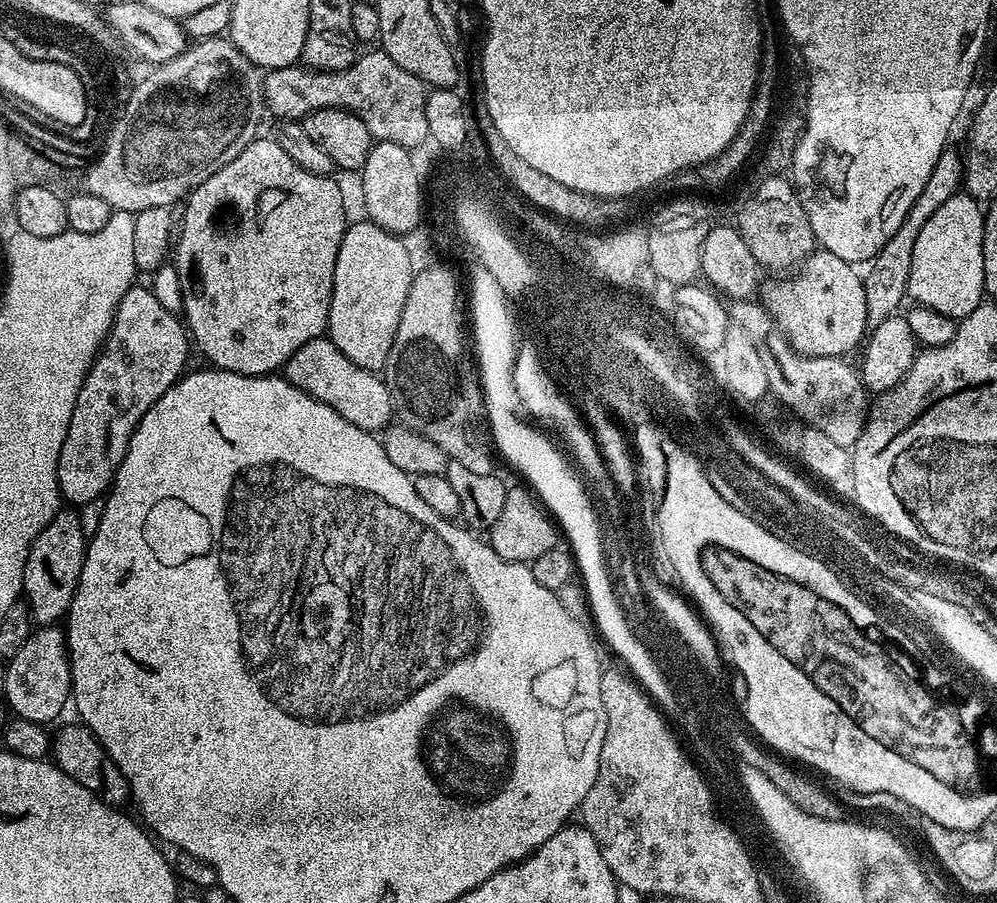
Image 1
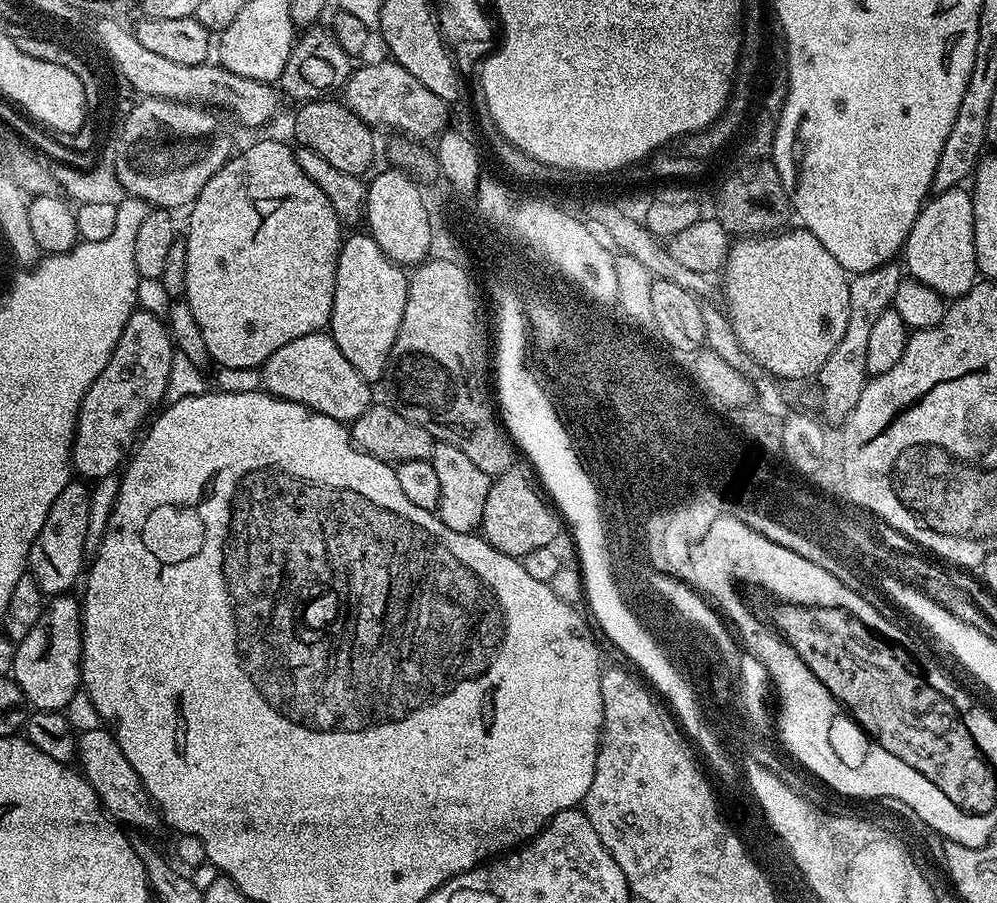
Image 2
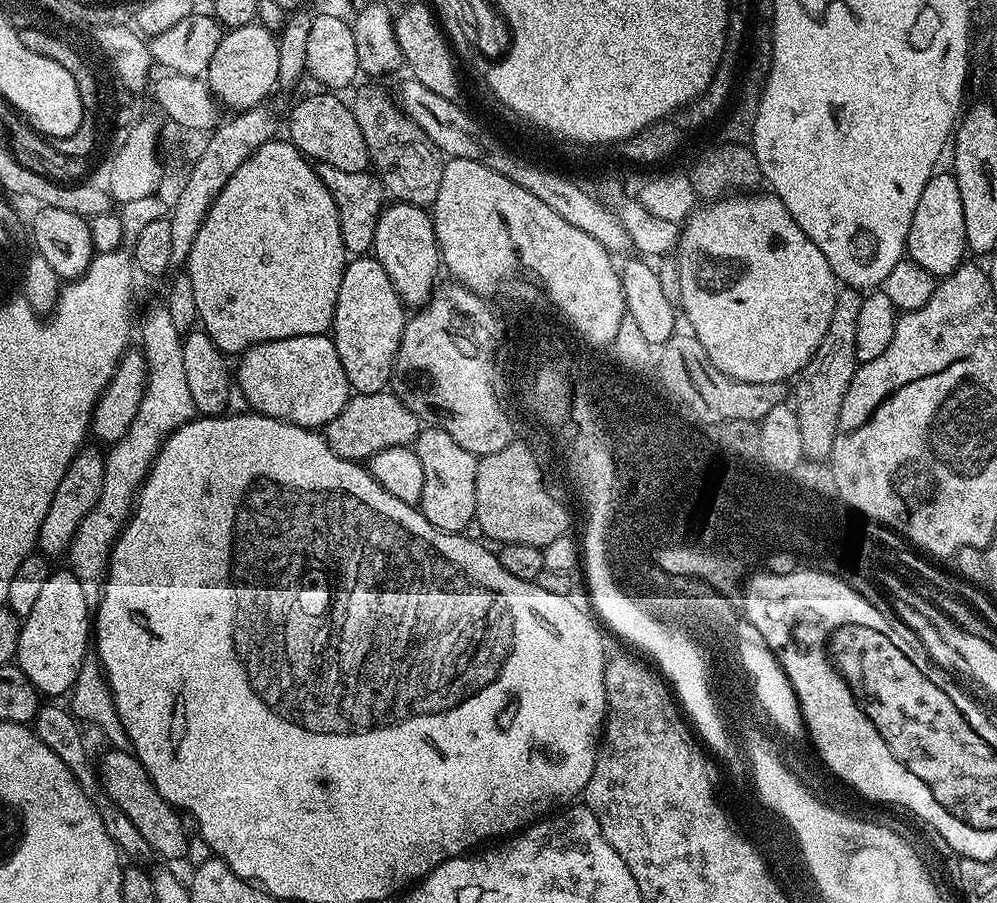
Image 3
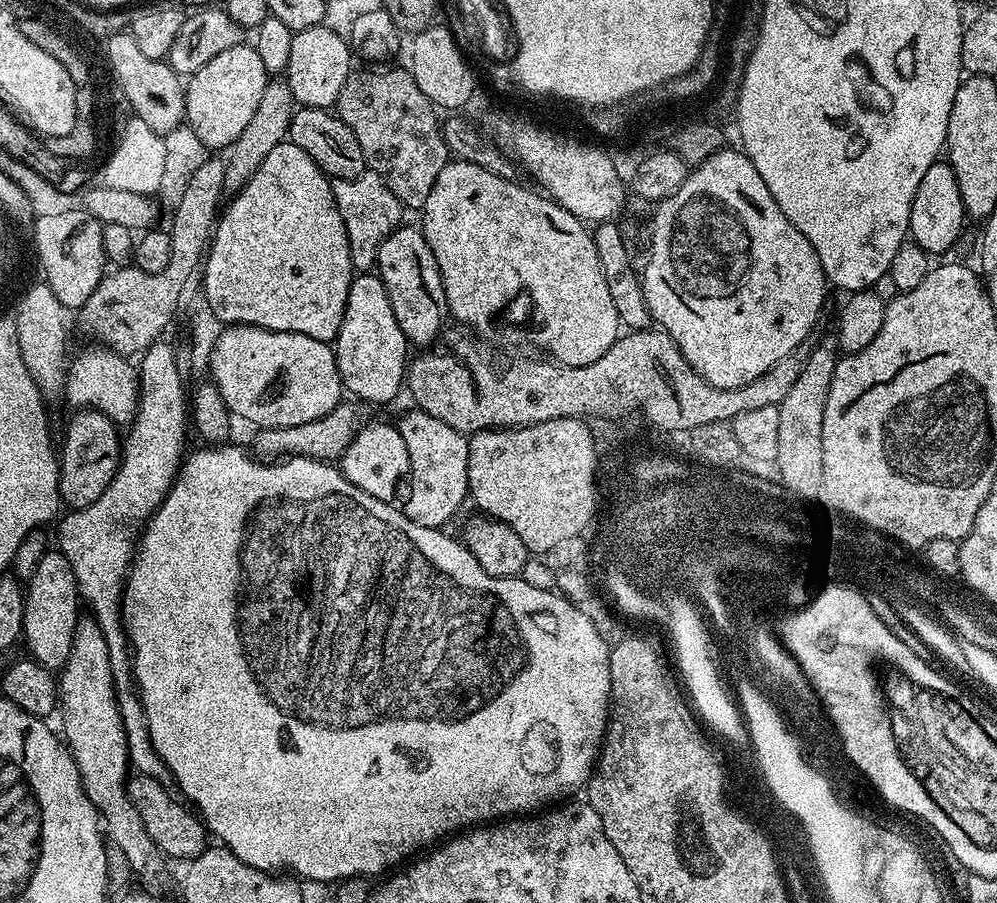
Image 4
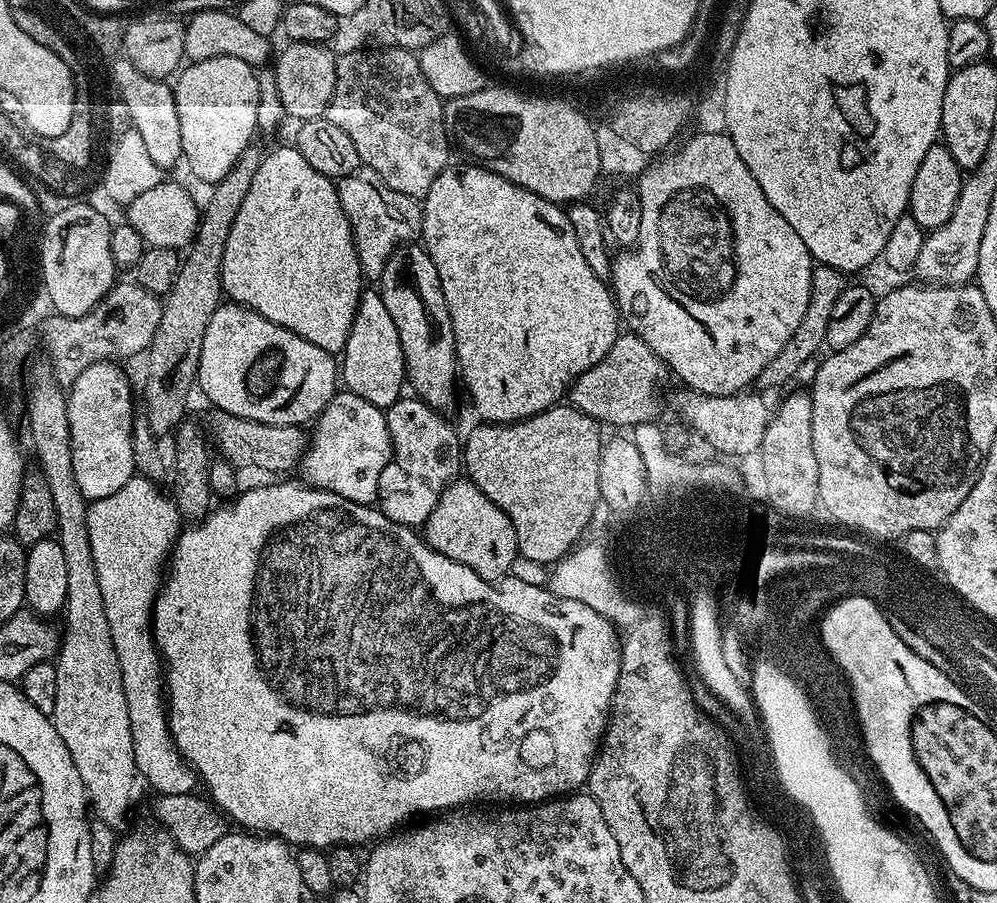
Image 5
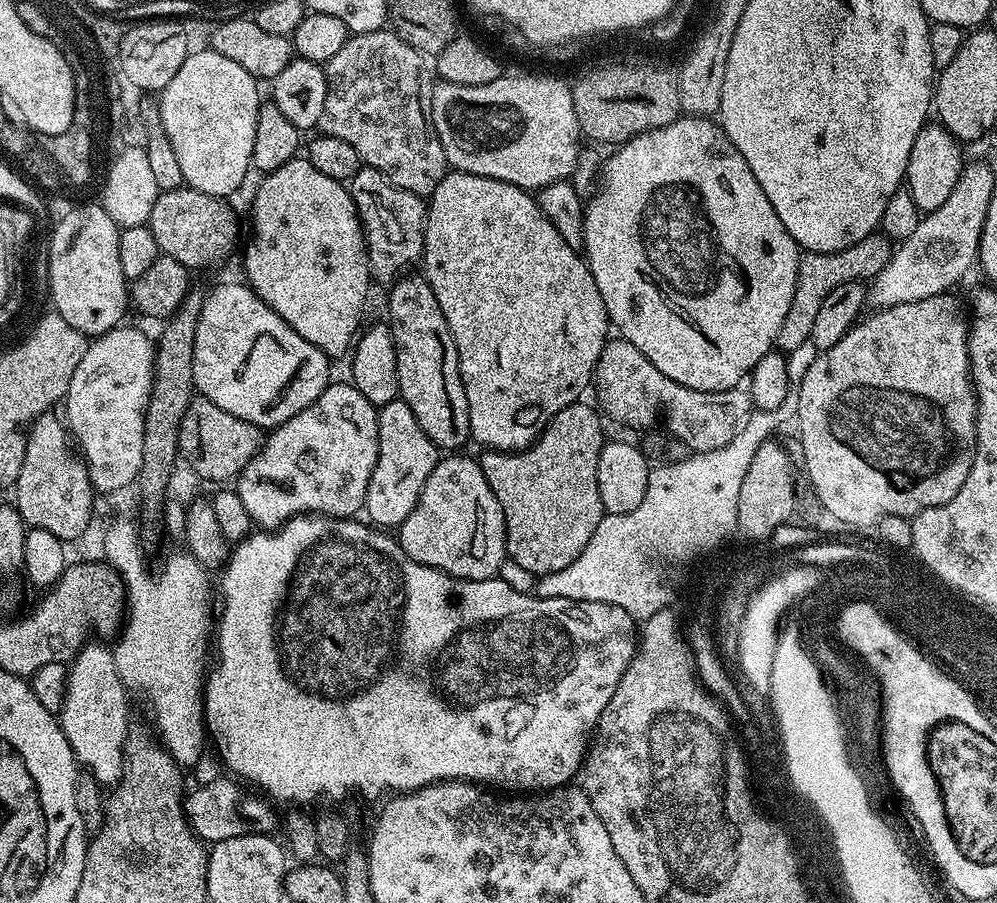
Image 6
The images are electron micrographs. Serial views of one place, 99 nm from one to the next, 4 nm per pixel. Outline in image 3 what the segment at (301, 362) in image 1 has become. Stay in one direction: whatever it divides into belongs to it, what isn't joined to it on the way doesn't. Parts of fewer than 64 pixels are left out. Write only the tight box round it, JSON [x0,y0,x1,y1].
[234,335,350,430]

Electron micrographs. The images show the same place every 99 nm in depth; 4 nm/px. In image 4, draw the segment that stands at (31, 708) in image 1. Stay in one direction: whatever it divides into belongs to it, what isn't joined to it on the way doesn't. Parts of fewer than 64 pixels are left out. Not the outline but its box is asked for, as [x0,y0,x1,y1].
[22,550,82,670]

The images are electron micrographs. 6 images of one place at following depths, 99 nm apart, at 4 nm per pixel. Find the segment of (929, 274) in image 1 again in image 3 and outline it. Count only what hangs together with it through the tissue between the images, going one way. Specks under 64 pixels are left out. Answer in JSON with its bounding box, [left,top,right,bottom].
[906,171,967,278]

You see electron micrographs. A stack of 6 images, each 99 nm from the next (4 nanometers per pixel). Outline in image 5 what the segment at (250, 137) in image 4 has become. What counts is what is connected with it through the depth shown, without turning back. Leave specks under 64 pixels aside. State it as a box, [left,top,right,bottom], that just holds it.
[144,146,265,437]

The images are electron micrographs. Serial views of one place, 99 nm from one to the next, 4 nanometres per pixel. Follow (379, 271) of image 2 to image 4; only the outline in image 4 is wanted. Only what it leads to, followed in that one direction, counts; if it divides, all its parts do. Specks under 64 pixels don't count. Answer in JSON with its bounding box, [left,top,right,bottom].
[334,274,410,404]

